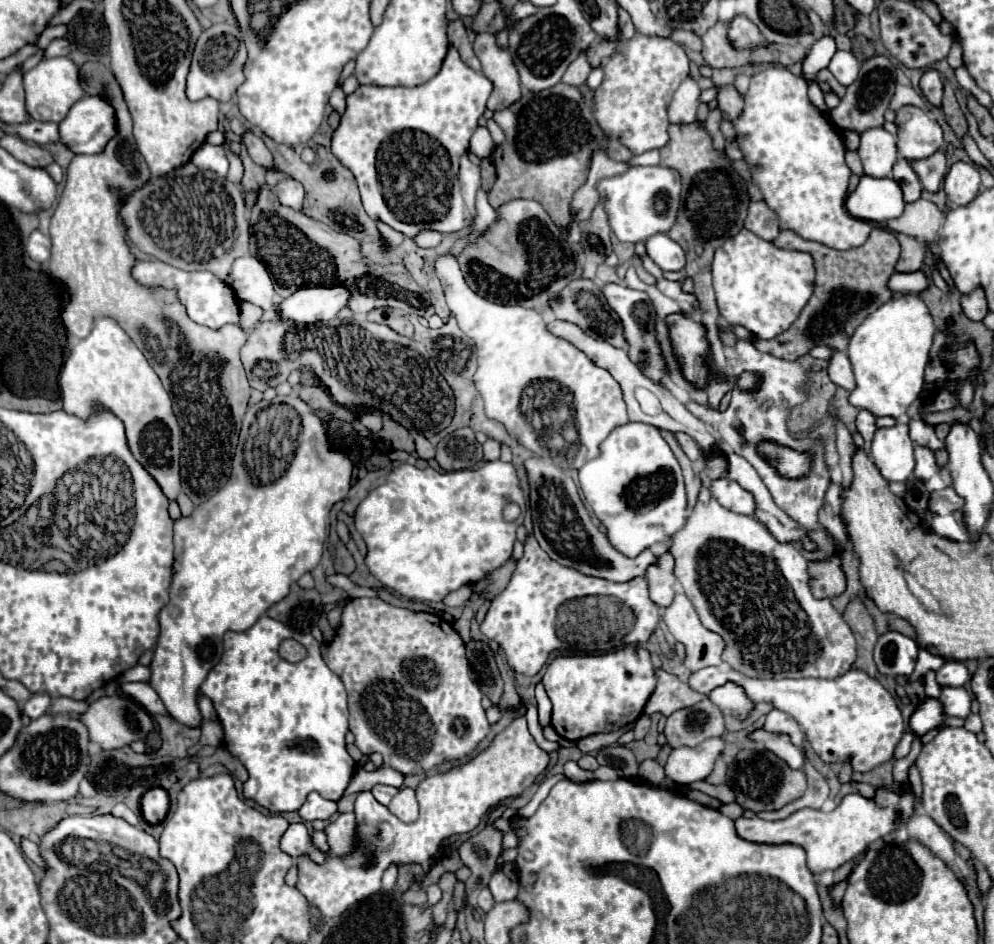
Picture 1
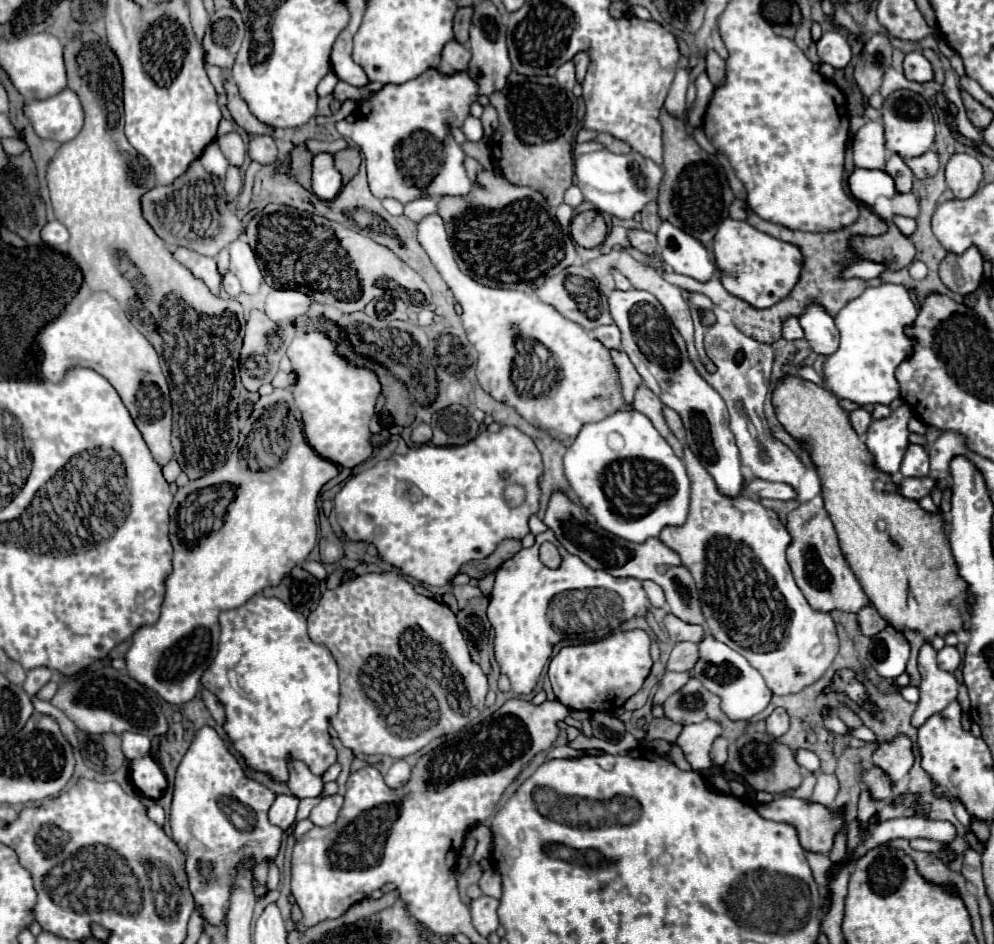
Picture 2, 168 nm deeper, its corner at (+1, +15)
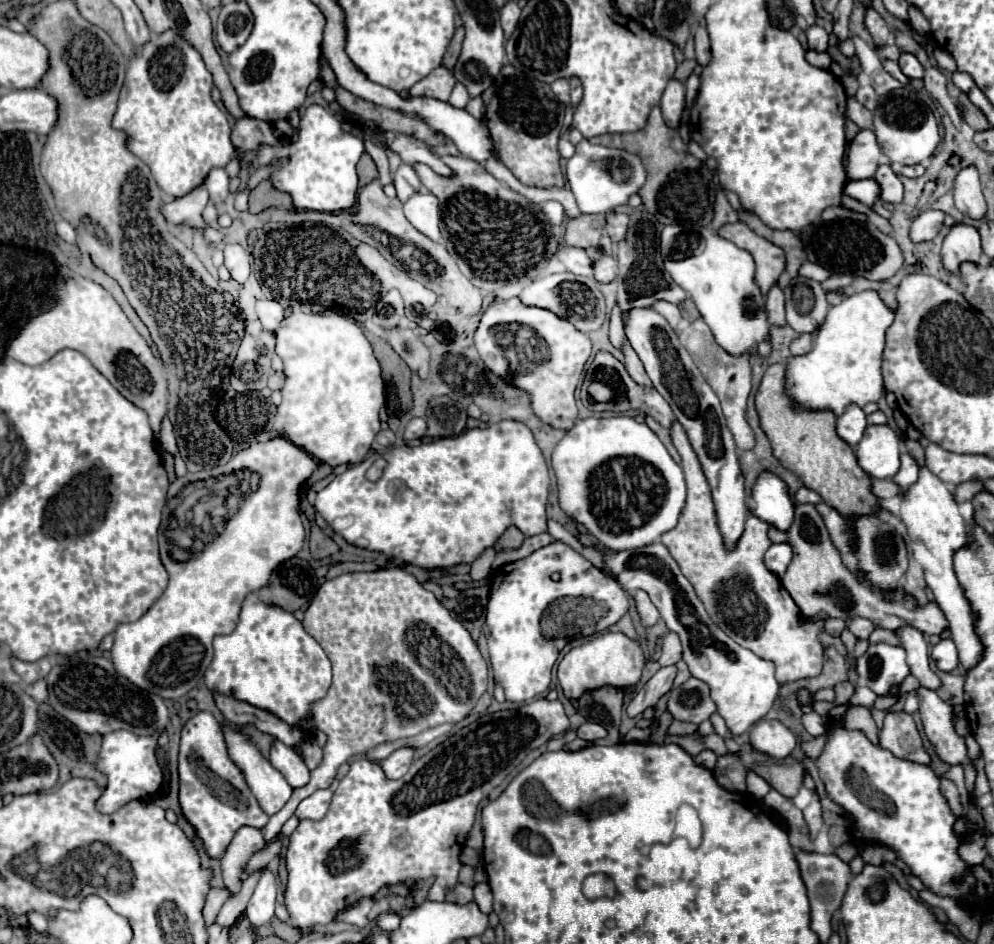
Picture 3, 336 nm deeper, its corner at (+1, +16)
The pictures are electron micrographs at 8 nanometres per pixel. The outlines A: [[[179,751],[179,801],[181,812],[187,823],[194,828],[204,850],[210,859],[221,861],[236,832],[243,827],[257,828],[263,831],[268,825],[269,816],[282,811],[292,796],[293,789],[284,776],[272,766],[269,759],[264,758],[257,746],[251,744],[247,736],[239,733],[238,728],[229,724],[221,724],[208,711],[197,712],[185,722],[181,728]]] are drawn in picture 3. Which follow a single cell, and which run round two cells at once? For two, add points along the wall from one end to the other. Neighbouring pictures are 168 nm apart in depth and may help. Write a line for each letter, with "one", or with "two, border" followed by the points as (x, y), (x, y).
A: two, border (224, 724), (222, 733), (229, 757), (241, 770), (247, 787), (261, 809), (268, 816)

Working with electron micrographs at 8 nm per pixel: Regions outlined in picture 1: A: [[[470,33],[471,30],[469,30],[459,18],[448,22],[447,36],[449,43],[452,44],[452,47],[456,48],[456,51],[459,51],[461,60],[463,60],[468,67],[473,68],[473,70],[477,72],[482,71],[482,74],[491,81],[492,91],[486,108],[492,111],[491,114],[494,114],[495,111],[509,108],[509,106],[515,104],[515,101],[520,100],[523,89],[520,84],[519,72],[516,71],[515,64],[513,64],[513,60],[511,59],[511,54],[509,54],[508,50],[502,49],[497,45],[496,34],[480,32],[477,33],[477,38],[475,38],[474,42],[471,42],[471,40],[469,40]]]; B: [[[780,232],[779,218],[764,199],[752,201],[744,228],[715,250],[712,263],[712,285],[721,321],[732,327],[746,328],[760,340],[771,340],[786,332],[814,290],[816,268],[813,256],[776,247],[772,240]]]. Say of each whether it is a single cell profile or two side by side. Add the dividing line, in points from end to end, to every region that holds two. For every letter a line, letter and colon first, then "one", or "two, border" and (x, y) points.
A: two, border (472, 42), (472, 49), (482, 70)
B: two, border (744, 228), (746, 227), (764, 239), (771, 241)

